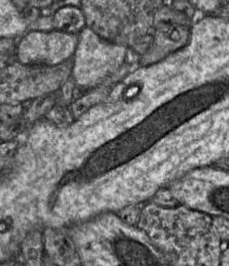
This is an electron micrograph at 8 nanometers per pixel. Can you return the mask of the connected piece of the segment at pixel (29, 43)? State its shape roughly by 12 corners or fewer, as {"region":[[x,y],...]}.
{"region":[[29,31],[16,60],[57,65],[72,59],[78,33]]}

